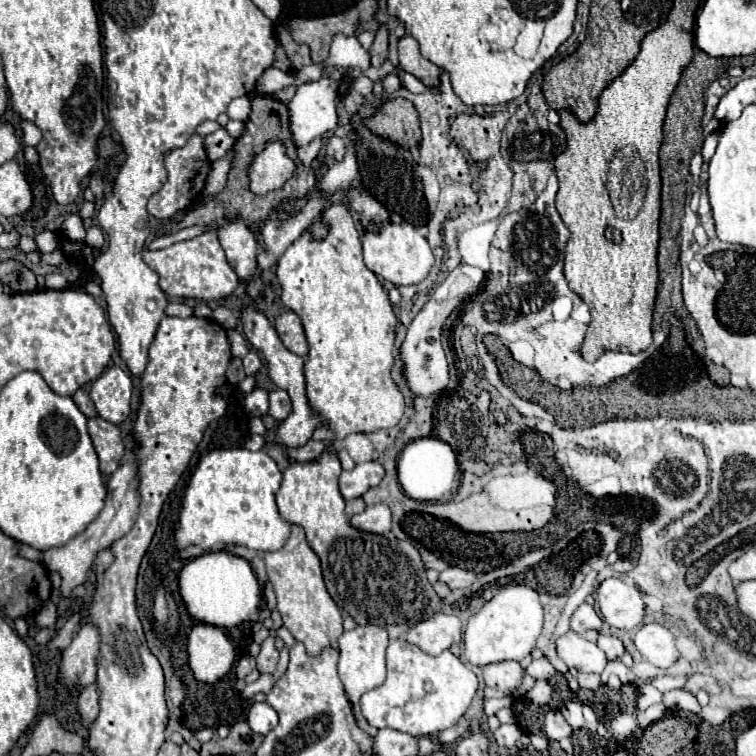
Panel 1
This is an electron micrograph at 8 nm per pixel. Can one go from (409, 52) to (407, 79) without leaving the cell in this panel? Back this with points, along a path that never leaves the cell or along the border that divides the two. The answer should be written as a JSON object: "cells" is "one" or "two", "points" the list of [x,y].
{"cells":"two","points":[[401,72],[406,71],[410,74],[413,74],[414,76],[416,76],[417,79],[421,80],[421,83],[424,83],[426,86],[429,87]]}

